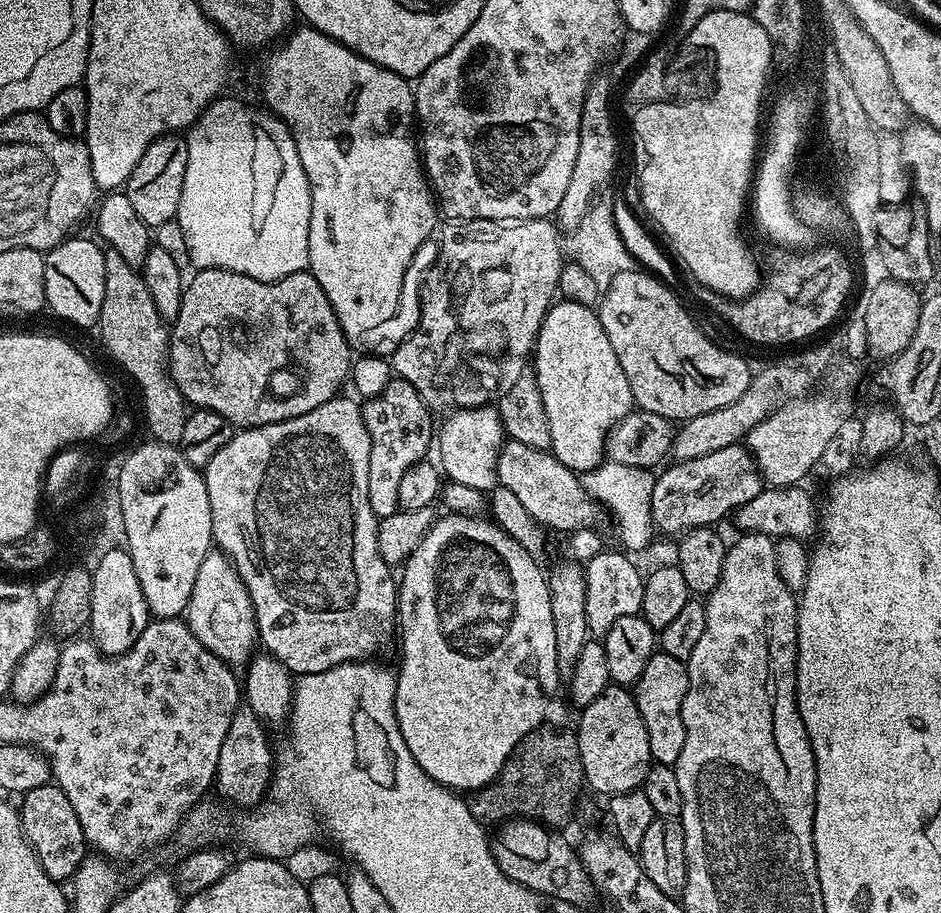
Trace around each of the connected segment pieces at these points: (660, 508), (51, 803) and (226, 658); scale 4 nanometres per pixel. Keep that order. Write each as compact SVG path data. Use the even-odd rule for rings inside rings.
M740 442L702 454L702 458L677 460L669 465L664 473L655 477L652 523L657 533L665 532L673 538L693 528L719 525L723 516L731 517L766 487L751 452Z
M49 782L37 789L23 793L24 805L19 805L20 821L24 827L24 837L30 842L42 870L52 880L57 882L71 881L80 869L80 864L86 859L86 845L82 834L82 822L78 822L78 814L74 814L74 806L70 806L70 798L62 794L62 790L55 783Z
M209 552L199 566L184 621L198 642L231 668L245 667L255 653L259 632L253 603L236 568L223 552Z

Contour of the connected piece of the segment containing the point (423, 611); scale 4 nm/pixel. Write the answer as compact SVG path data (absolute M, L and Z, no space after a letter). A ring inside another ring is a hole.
M455 514L441 515L434 523L431 530L422 538L422 542L418 542L418 550L414 550L414 554L410 554L410 558L405 560L402 565L402 571L398 576L398 636L400 632L400 648L404 653L400 656L400 672L395 673L396 677L396 717L398 718L398 726L402 730L402 738L406 738L406 746L410 750L410 754L414 754L414 762L418 762L418 766L422 768L427 776L432 778L434 782L438 782L443 788L451 788L457 794L475 793L477 790L485 788L491 783L503 768L503 764L510 758L515 747L522 742L522 738L534 731L536 727L545 723L548 712L548 703L552 700L552 695L556 692L556 684L561 683L558 674L558 662L556 661L556 651L554 650L554 618L550 615L550 590L548 589L548 578L545 569L540 569L536 565L537 557L533 553L527 552L522 545L514 542L514 538L510 538L510 534L506 534L499 524L488 518L480 516L458 516Z

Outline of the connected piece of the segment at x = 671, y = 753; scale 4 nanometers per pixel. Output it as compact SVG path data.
M657 651L646 662L646 670L634 685L636 705L646 722L646 734L650 737L650 754L658 764L675 765L682 746L686 746L686 726L682 726L682 702L686 698L688 669L685 661Z

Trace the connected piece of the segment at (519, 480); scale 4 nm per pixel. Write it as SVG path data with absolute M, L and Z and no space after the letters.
M505 439L496 462L496 478L499 484L518 497L518 502L522 502L522 506L526 506L528 513L545 529L571 534L595 525L598 504L581 486L579 475L560 464L551 451Z

